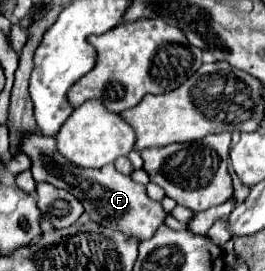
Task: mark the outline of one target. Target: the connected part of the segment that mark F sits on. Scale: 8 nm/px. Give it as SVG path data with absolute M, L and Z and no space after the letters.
M41 133L29 135L21 143L21 151L27 153L33 161L31 171L35 181L45 181L59 189L69 191L81 201L81 205L97 225L109 227L113 231L121 231L127 239L137 239L137 241L149 239L157 231L157 227L165 223L169 215L159 201L147 197L143 185L135 183L129 175L119 173L113 163L101 169L83 169L63 159L63 155L59 155L55 147L55 137L43 137Z

